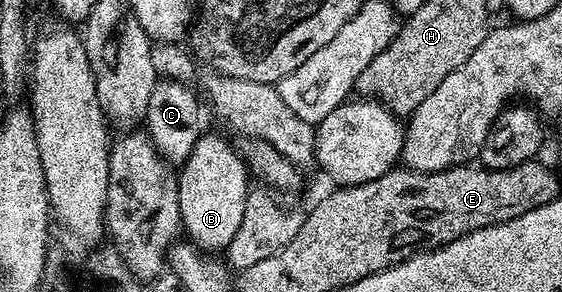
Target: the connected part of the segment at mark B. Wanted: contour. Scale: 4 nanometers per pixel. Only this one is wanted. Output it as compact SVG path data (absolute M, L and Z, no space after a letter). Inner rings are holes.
M204 132L197 144L193 144L187 159L181 163L177 177L182 233L191 245L201 251L226 251L229 240L233 240L237 228L241 228L241 216L245 216L249 171L244 155L240 151L238 154L221 135Z

